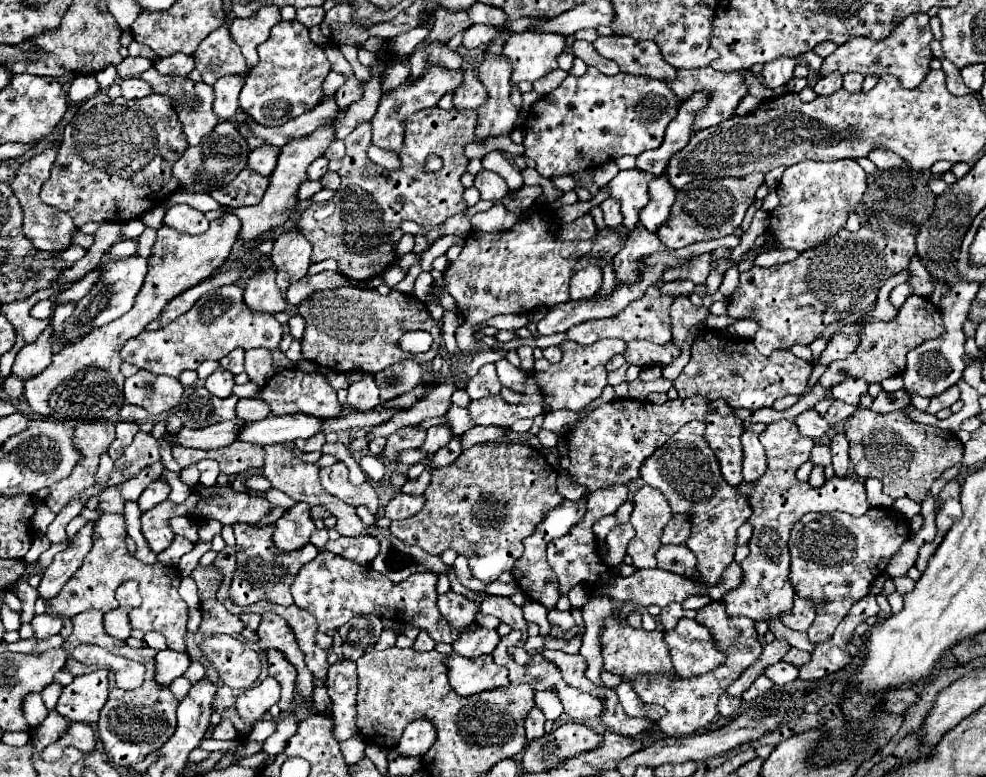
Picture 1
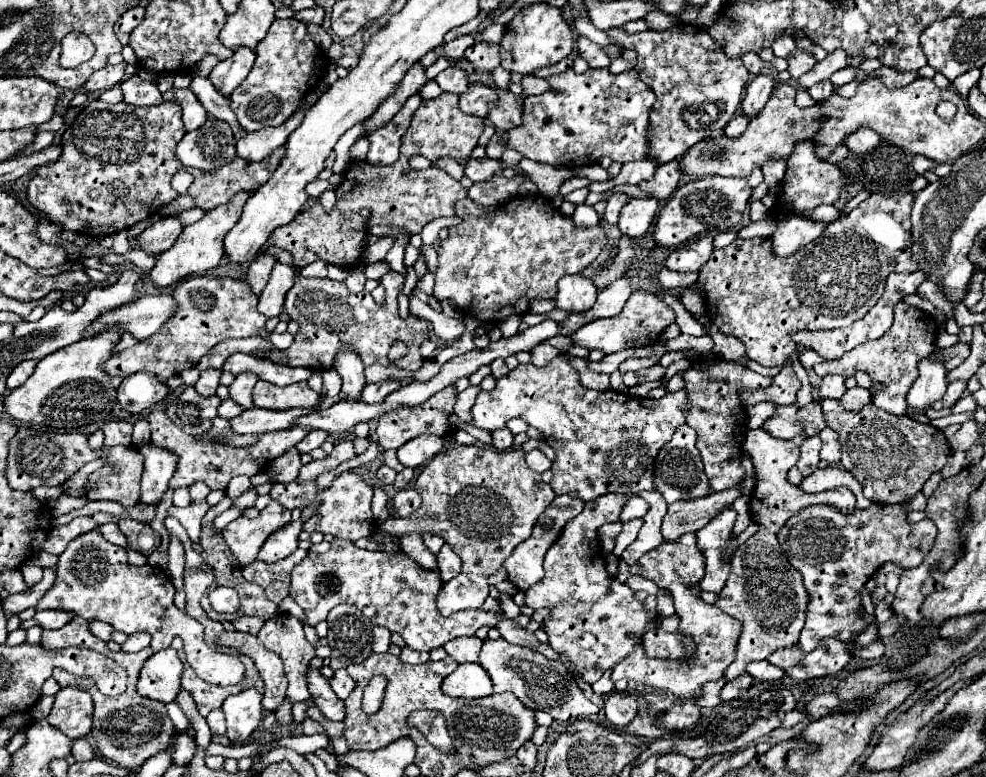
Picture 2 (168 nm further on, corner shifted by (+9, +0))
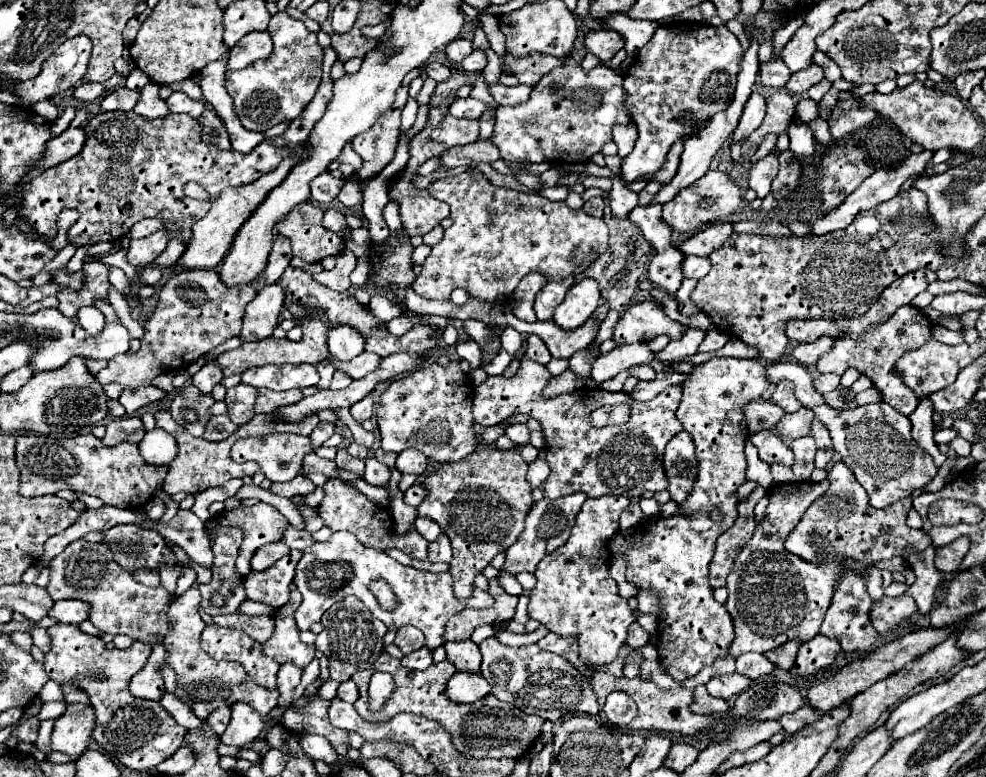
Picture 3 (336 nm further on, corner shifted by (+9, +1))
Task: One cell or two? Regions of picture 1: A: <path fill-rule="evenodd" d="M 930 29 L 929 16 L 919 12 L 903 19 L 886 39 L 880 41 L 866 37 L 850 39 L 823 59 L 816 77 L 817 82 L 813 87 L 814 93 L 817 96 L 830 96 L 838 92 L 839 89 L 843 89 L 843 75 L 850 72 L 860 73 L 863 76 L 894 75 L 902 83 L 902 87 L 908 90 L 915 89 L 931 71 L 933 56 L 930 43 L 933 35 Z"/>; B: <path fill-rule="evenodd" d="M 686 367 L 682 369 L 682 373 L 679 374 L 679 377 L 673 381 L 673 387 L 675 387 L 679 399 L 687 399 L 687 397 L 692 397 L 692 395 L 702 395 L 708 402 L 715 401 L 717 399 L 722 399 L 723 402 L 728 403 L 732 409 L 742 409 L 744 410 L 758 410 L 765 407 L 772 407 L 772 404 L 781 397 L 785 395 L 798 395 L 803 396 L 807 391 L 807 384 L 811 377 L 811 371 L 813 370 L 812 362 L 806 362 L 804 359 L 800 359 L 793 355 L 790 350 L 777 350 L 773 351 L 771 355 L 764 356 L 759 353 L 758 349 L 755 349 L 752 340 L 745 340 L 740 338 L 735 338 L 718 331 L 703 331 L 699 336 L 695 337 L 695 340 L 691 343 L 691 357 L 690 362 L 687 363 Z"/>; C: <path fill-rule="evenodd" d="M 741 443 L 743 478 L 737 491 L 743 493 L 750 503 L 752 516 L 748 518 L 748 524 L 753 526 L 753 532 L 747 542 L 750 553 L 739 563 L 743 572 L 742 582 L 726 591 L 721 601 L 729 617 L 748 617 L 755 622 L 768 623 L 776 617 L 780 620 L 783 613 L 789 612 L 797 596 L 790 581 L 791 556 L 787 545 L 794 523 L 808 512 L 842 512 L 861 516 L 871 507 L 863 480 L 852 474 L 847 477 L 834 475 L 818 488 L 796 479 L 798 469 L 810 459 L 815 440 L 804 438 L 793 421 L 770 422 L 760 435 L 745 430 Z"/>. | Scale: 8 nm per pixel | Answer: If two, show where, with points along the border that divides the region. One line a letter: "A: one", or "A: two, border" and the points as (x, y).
A: two, border (842, 76), (835, 71), (826, 76), (817, 77)
B: one
C: two, border (759, 435), (759, 443), (765, 452), (765, 471), (755, 481), (742, 483)

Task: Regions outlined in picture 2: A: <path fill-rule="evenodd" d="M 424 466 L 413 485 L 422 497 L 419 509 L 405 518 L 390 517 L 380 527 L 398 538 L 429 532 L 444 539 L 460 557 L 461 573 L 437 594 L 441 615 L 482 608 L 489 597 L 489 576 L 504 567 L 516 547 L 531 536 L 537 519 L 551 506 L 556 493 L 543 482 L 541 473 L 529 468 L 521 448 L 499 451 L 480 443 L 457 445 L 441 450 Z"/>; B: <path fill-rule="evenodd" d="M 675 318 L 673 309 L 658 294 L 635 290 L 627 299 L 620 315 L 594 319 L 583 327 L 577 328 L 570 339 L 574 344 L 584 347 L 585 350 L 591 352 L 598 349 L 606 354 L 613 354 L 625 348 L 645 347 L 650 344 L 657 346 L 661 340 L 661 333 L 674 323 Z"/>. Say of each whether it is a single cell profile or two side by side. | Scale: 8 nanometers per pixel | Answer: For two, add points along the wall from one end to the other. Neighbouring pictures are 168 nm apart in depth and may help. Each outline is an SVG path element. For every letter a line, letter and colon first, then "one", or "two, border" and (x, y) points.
A: one
B: one

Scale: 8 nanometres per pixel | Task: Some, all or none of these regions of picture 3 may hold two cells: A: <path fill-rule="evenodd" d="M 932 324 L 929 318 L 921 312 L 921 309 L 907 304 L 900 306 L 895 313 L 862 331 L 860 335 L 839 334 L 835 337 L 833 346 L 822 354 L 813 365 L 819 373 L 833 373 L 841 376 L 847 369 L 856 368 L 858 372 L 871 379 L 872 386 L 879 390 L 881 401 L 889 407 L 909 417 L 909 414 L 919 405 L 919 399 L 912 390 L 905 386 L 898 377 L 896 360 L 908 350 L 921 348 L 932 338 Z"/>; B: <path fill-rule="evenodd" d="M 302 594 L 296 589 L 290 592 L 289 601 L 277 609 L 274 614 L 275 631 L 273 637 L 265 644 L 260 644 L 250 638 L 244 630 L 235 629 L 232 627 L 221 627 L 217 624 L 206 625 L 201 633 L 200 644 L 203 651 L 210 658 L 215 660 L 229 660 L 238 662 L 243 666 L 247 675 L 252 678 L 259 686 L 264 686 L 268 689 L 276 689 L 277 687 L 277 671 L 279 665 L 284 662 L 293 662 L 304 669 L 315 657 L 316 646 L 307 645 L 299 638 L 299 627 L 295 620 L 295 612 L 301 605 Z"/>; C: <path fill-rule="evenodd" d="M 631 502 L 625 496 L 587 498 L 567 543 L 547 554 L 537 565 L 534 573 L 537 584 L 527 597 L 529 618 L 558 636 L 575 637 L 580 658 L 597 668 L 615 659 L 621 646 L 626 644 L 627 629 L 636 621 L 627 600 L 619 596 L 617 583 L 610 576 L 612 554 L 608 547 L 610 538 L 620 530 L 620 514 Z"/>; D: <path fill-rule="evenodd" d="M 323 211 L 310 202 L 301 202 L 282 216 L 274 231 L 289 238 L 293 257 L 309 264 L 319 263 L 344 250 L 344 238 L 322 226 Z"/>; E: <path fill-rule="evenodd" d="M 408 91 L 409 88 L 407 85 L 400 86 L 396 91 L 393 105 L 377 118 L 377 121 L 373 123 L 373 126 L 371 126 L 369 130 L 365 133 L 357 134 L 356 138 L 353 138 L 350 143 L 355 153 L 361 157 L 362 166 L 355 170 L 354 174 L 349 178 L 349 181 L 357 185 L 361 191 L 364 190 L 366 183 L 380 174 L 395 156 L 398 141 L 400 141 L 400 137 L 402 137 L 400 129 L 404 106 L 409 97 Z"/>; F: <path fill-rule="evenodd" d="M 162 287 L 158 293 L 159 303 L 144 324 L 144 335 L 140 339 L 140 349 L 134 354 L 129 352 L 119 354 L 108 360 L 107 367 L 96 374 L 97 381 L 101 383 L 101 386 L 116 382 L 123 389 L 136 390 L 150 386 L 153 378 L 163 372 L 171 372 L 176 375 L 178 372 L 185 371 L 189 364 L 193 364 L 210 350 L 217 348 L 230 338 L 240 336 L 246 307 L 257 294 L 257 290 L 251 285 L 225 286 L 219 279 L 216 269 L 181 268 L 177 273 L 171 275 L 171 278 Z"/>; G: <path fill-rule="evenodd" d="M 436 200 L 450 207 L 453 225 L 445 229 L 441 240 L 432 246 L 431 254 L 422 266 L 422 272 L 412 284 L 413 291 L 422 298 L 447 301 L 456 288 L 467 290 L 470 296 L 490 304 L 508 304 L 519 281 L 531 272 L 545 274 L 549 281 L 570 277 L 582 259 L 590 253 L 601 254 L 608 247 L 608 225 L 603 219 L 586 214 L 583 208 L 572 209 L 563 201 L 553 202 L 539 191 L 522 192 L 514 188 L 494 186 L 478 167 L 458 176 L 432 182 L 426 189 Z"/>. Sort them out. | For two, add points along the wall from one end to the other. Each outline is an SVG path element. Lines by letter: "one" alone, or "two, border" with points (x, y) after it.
A: one
B: two, border (262, 644), (262, 651), (279, 664)
C: one
D: one
E: one
F: one
G: one

